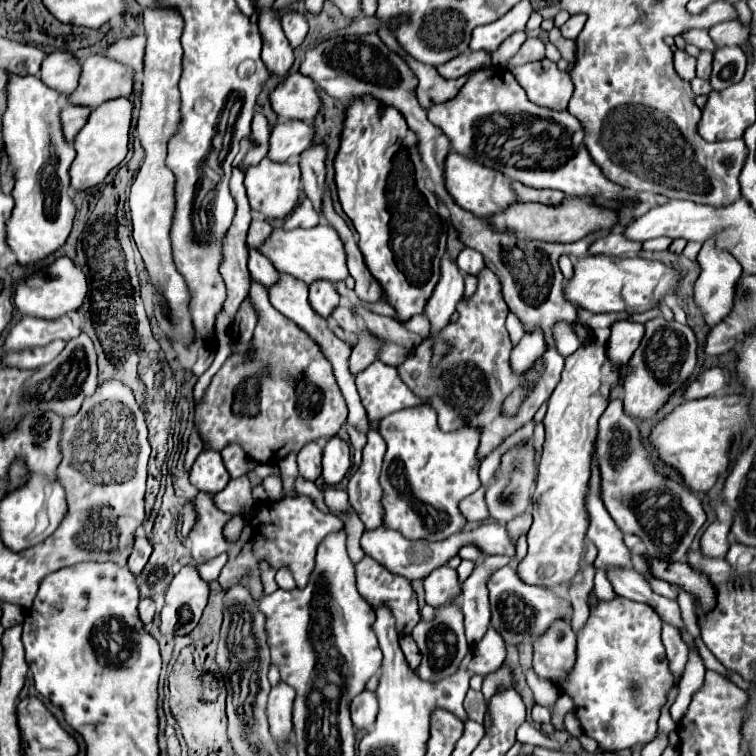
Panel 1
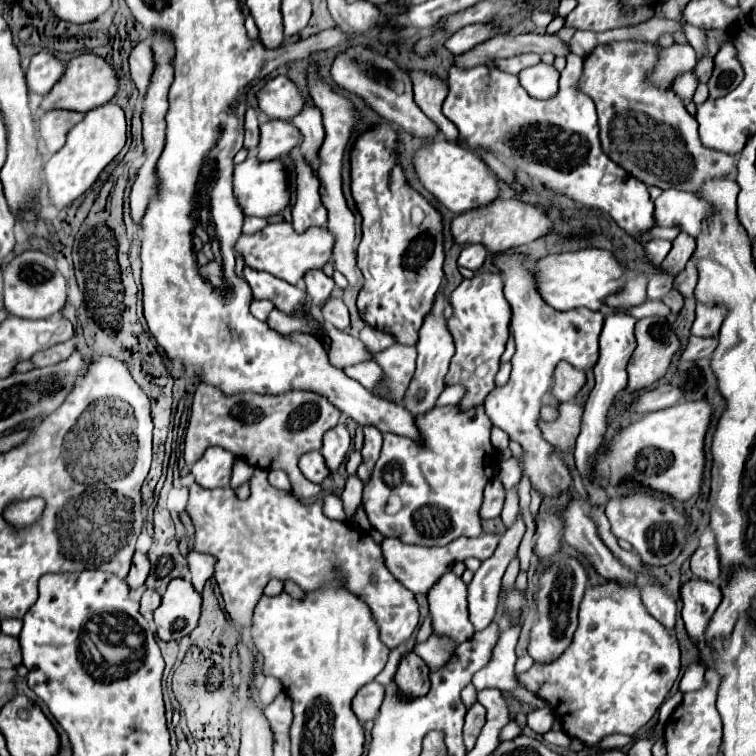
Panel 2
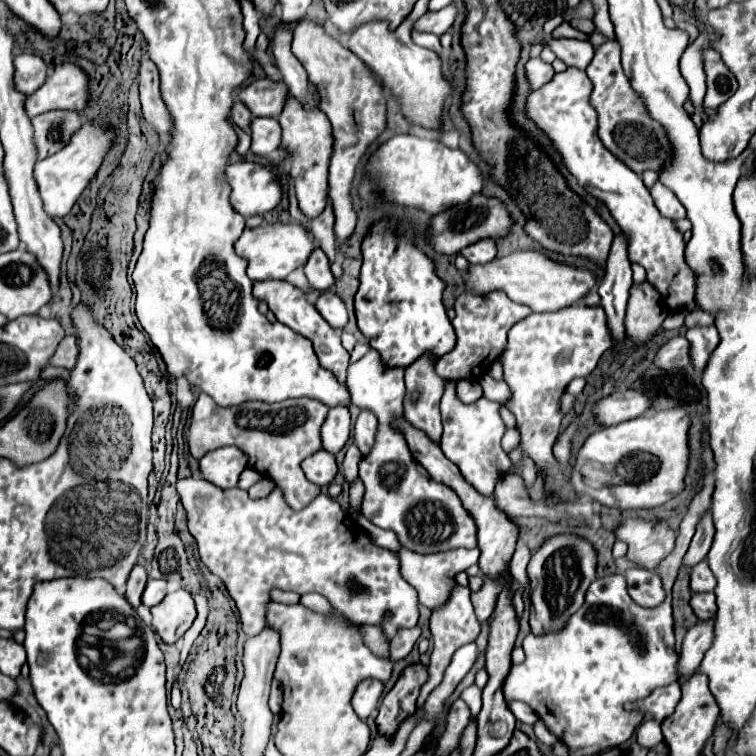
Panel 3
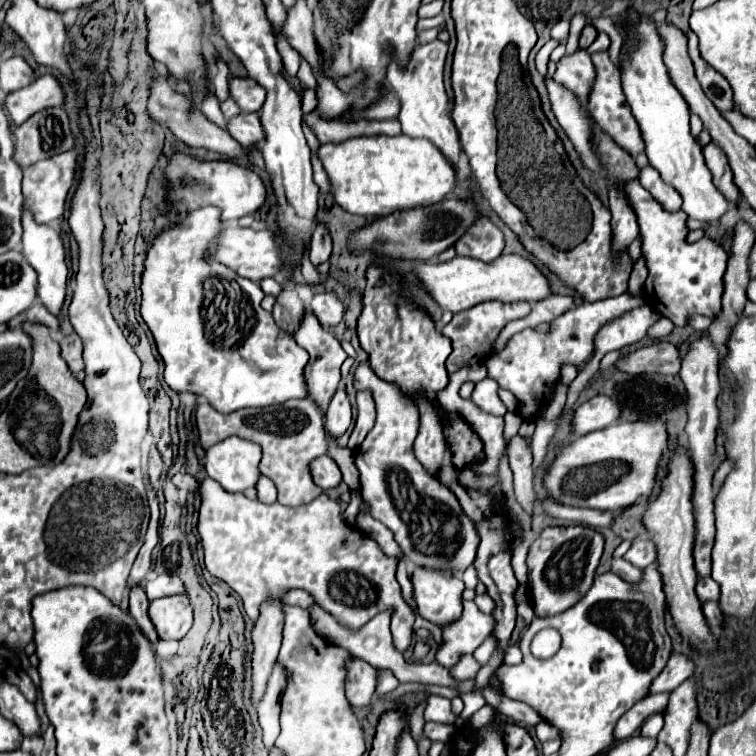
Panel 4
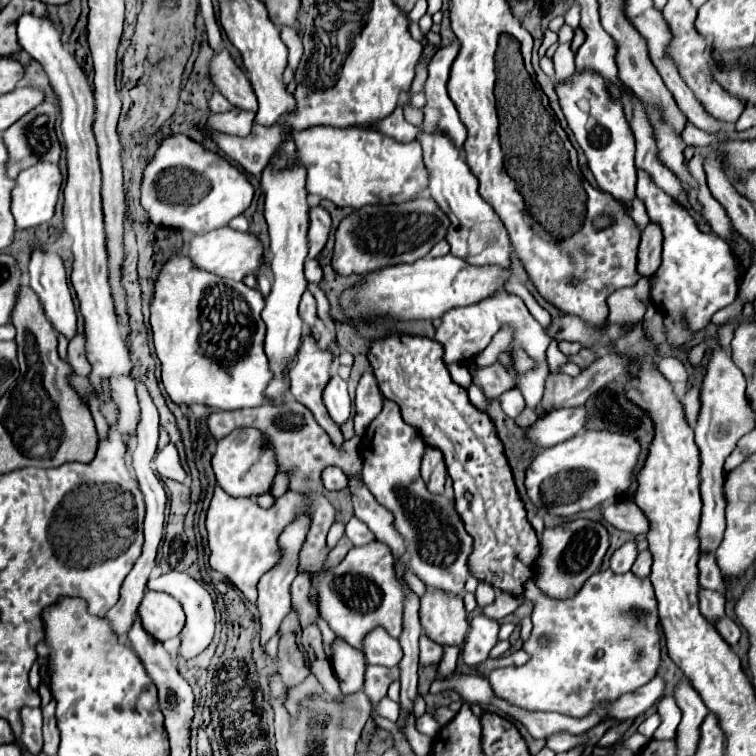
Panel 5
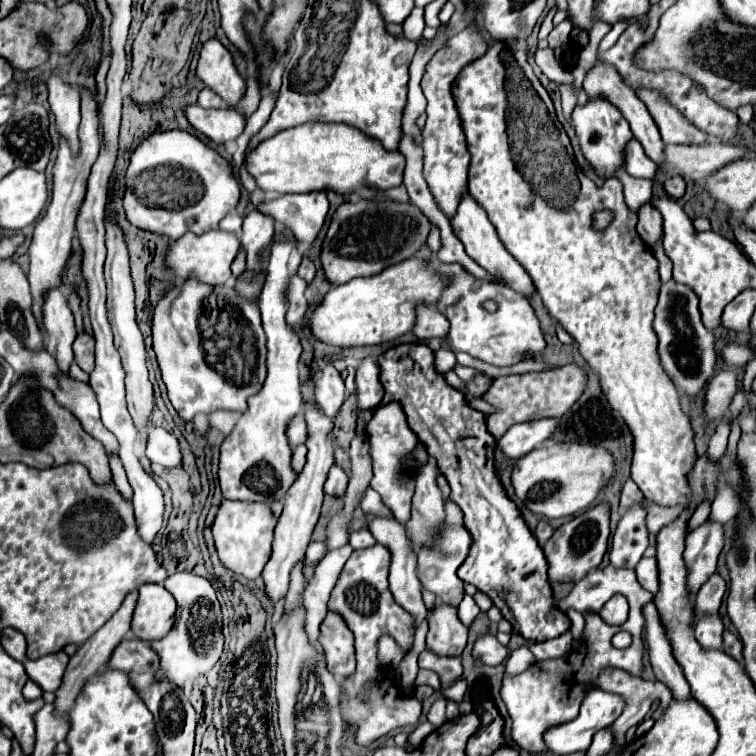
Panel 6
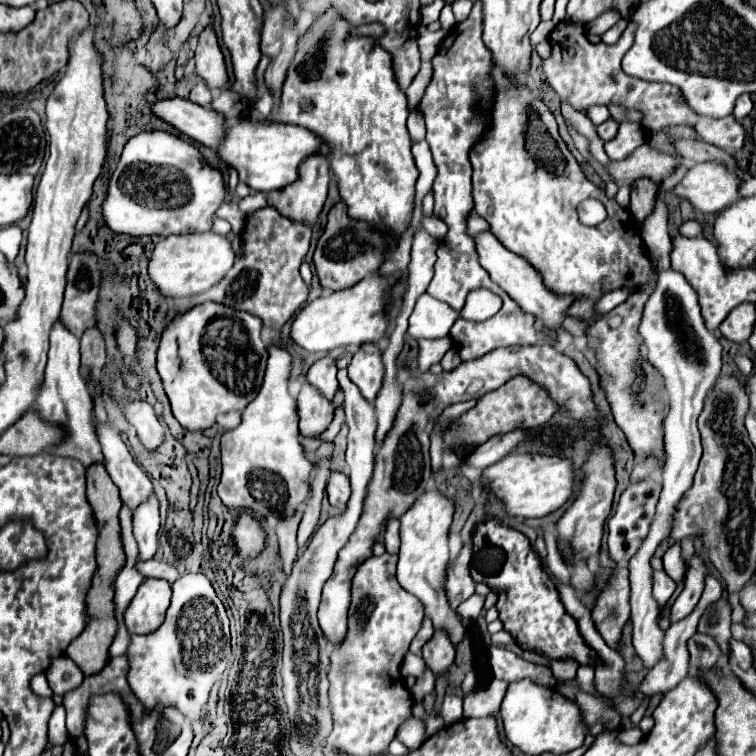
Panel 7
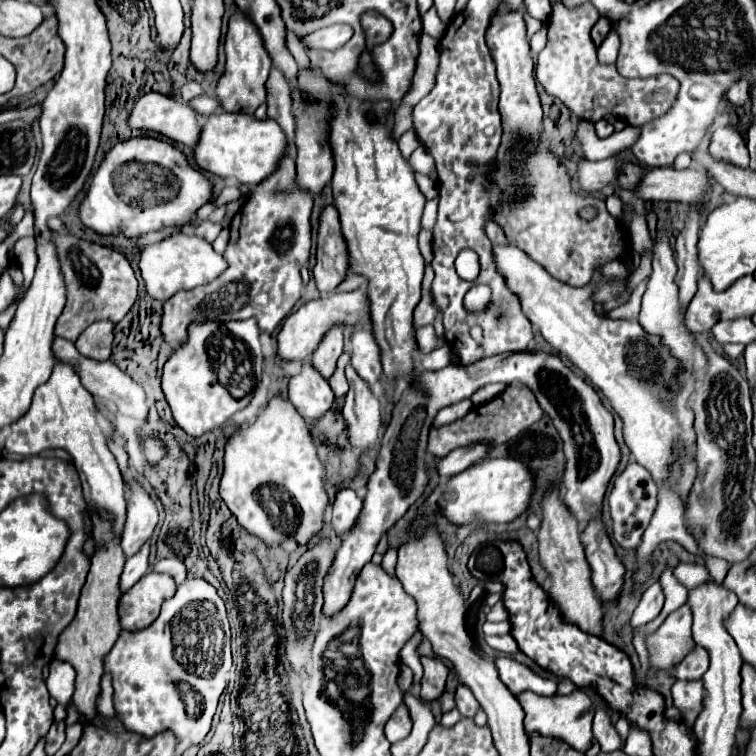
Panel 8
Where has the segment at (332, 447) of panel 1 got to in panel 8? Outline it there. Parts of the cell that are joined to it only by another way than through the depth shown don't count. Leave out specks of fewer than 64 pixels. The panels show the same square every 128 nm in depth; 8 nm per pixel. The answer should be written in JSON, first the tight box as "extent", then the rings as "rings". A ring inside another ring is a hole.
{"extent":[312,326,344,378],"rings":[[[344,326],[330,328],[320,340],[316,352],[312,354],[312,364],[316,364],[316,370],[320,370],[324,378],[330,378],[332,372],[336,370],[336,360],[344,348],[342,332],[344,332]]]}

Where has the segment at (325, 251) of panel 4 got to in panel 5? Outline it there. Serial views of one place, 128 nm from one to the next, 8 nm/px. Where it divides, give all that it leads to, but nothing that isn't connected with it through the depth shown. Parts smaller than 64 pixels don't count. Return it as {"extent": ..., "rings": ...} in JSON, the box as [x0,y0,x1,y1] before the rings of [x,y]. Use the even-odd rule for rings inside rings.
{"extent":[308,206,330,258],"rings":[[[312,206],[308,212],[310,226],[308,226],[308,258],[316,258],[324,248],[330,232],[330,214],[322,206]]]}

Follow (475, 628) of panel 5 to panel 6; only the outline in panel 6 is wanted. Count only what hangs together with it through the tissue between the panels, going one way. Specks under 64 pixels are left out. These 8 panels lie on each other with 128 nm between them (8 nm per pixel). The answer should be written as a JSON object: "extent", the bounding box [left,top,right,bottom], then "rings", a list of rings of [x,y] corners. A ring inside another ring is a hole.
{"extent":[474,634,508,666],"rings":[[[484,634],[476,640],[474,644],[474,658],[482,660],[486,666],[498,666],[502,664],[506,658],[508,658],[508,648],[502,646],[496,636],[490,636],[490,634]]]}

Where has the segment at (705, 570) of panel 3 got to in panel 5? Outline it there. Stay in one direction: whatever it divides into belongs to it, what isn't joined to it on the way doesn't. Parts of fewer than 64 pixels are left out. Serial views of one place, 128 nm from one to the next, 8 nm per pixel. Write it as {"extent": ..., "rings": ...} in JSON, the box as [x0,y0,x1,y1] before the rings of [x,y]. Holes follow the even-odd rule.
{"extent":[700,590,724,626],"rings":[[[700,590],[700,612],[714,626],[716,620],[724,618],[724,596],[708,590]]]}

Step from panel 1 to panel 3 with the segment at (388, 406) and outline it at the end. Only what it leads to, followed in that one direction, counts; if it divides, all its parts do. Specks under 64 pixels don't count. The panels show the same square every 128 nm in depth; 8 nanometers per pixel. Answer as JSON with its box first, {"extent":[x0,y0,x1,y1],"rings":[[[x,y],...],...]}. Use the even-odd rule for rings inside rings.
{"extent":[254,280,482,402],"rings":[[[264,280],[264,282],[254,282],[254,296],[258,300],[268,302],[270,310],[274,312],[274,316],[282,324],[286,324],[288,328],[292,328],[294,332],[306,336],[312,342],[314,352],[318,356],[318,362],[320,362],[320,366],[324,370],[332,372],[338,382],[346,380],[346,370],[348,370],[348,364],[350,364],[350,354],[340,344],[338,334],[328,326],[328,322],[318,314],[318,310],[306,300],[306,294],[300,288],[296,288],[296,286],[292,286],[292,284],[284,282],[284,280]],[[460,380],[456,392],[462,402],[476,402],[478,398],[482,398],[482,386],[476,380]]]}

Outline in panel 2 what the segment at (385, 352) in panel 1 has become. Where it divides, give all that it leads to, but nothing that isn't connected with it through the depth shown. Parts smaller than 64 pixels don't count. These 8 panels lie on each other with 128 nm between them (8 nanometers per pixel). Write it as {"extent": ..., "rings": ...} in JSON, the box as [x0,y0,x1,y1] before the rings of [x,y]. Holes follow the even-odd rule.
{"extent":[326,326,372,368],"rings":[[[326,326],[326,330],[332,336],[332,346],[330,346],[328,356],[334,366],[344,368],[344,364],[354,364],[354,362],[368,360],[368,358],[372,360],[372,354],[364,350],[364,344],[358,338],[350,336],[338,328],[332,328],[332,326]]]}

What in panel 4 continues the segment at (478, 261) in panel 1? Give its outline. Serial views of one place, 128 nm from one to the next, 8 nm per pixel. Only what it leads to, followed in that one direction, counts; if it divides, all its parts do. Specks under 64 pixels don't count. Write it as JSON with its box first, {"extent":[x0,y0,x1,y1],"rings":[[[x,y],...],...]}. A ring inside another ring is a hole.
{"extent":[454,208,504,262],"rings":[[[476,208],[476,210],[478,210],[476,222],[466,230],[464,236],[460,236],[456,240],[454,248],[456,248],[458,256],[492,262],[504,250],[504,234],[494,222],[490,222],[488,216],[484,216],[480,212],[480,208]]]}

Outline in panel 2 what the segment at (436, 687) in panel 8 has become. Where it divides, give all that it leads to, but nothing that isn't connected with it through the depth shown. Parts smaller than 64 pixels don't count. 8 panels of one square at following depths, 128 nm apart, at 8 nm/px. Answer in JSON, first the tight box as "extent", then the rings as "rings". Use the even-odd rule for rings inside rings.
{"extent":[382,534,500,594],"rings":[[[482,534],[476,538],[460,538],[460,540],[452,540],[452,544],[448,546],[440,546],[440,548],[420,548],[420,546],[412,546],[412,544],[402,544],[398,538],[384,538],[382,542],[382,552],[384,552],[384,560],[388,570],[392,572],[392,576],[402,582],[410,592],[414,594],[428,594],[430,588],[446,574],[452,570],[452,566],[460,560],[464,562],[466,558],[478,558],[478,560],[486,560],[492,556],[492,552],[496,550],[496,540],[500,536],[498,534]]]}

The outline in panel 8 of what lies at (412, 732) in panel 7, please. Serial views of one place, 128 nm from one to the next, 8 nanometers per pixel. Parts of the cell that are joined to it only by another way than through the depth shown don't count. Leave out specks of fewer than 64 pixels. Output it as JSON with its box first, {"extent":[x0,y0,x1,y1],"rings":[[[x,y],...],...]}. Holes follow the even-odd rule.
{"extent":[386,702,412,742],"rings":[[[402,702],[394,716],[386,722],[386,738],[390,742],[398,742],[398,740],[404,740],[412,730],[412,718],[410,718],[410,712],[408,712],[408,706]]]}

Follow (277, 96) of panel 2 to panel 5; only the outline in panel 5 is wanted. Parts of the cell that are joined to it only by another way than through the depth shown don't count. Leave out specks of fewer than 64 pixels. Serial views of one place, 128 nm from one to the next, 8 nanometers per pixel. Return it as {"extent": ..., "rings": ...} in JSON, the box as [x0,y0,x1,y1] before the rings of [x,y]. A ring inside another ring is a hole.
{"extent":[208,48,256,112],"rings":[[[222,48],[220,54],[216,54],[210,60],[208,76],[210,76],[210,82],[220,90],[220,94],[232,106],[242,108],[242,110],[252,110],[252,112],[256,110],[256,96],[252,92],[250,80],[236,66],[236,62],[232,60],[232,56],[226,48]]]}

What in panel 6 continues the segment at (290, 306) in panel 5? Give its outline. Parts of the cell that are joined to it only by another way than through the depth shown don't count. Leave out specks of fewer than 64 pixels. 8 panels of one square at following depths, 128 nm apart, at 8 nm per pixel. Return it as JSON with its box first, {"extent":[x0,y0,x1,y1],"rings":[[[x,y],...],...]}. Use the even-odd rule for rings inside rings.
{"extent":[218,242,304,500],"rings":[[[276,242],[272,246],[272,256],[268,262],[268,280],[266,280],[266,286],[264,286],[264,290],[260,294],[260,302],[258,302],[260,312],[262,312],[262,326],[264,326],[264,332],[268,338],[268,344],[266,344],[268,346],[268,360],[266,360],[268,376],[266,376],[262,390],[256,396],[248,398],[248,410],[240,416],[234,430],[226,436],[226,440],[222,442],[222,448],[220,448],[218,480],[220,480],[222,494],[228,500],[258,500],[256,496],[262,496],[266,500],[280,500],[280,498],[284,498],[284,494],[288,492],[292,482],[298,478],[298,474],[292,468],[292,448],[286,438],[286,428],[288,428],[292,416],[300,414],[302,404],[304,404],[302,394],[300,394],[300,380],[298,380],[298,358],[300,358],[302,346],[300,346],[300,338],[286,324],[284,316],[286,316],[286,308],[288,308],[286,306],[286,286],[288,286],[290,276],[296,274],[300,260],[302,260],[302,252],[296,244]]]}

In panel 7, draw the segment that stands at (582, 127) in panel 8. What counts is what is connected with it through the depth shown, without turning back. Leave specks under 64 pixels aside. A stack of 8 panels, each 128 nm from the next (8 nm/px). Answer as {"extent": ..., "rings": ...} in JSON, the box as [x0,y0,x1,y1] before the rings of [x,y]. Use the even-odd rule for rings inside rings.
{"extent":[604,122,646,160],"rings":[[[622,122],[616,138],[612,138],[604,144],[604,152],[608,154],[610,160],[624,160],[628,154],[632,154],[644,142],[646,142],[646,132],[640,128],[640,124]]]}

